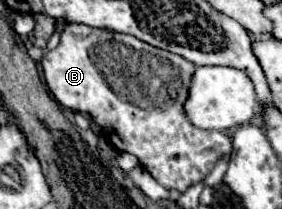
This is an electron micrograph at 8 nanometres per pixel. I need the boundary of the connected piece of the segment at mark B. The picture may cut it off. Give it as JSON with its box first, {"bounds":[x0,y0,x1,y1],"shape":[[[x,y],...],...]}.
{"bounds":[41,23,233,193],"shape":[[[67,23],[61,31],[59,45],[41,59],[41,65],[47,87],[55,99],[71,111],[87,111],[107,133],[115,149],[135,155],[139,163],[151,173],[151,177],[165,189],[177,189],[179,193],[185,193],[187,187],[205,179],[215,161],[231,157],[233,143],[227,133],[203,131],[189,121],[183,105],[187,101],[191,77],[197,67],[179,55],[155,49],[135,39],[133,35],[117,35],[105,29]]]}

